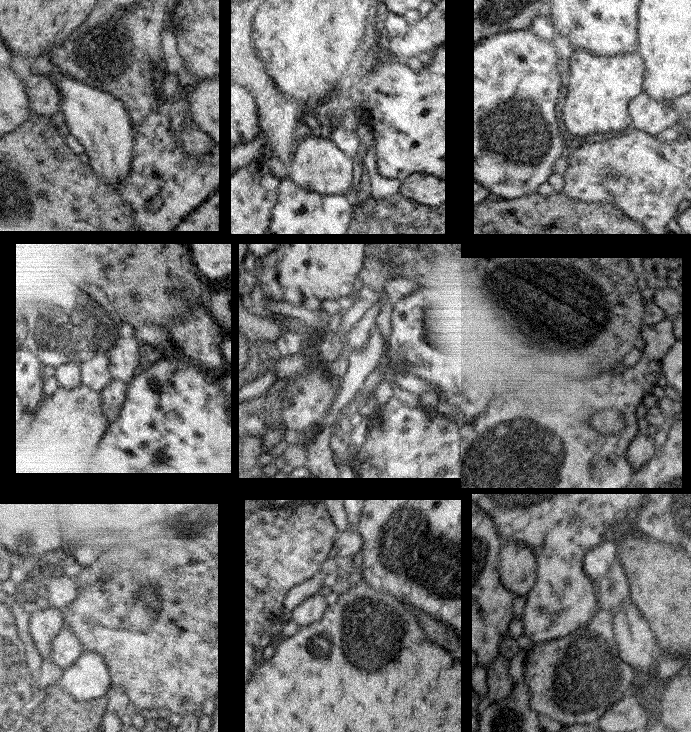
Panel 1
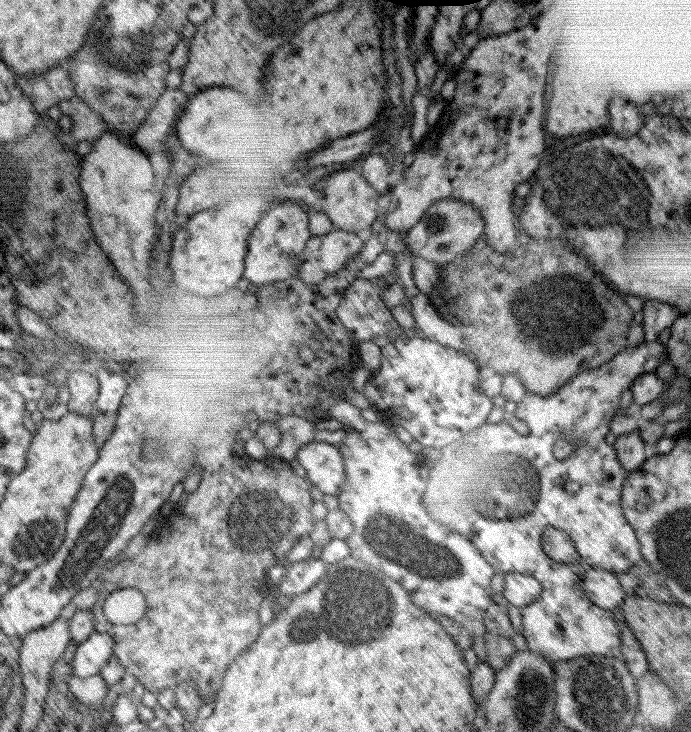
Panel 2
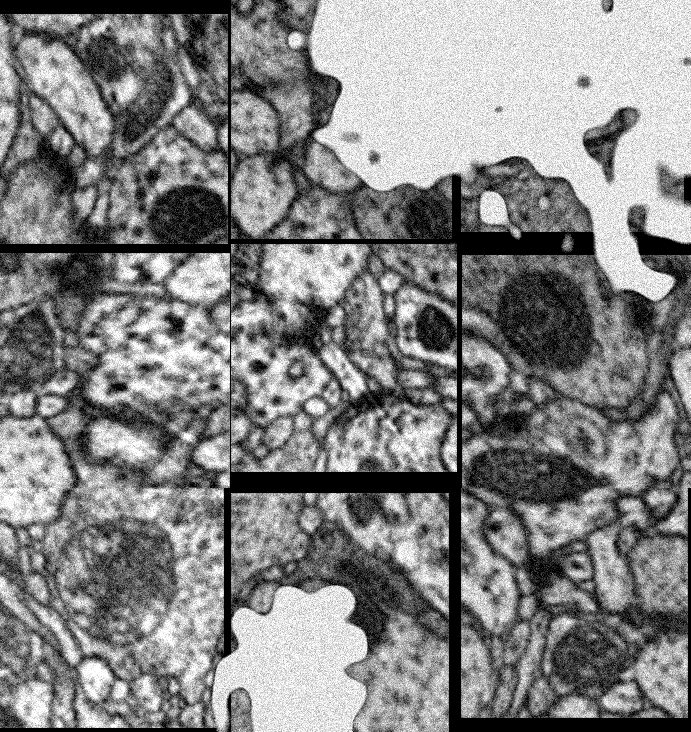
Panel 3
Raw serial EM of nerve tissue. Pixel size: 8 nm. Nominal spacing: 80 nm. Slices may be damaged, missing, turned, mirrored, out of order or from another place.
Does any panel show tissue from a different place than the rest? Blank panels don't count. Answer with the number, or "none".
none

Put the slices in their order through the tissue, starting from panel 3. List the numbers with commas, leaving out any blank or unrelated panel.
3, 1, 2

